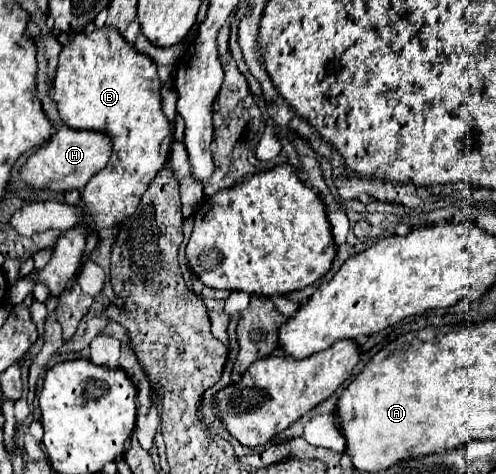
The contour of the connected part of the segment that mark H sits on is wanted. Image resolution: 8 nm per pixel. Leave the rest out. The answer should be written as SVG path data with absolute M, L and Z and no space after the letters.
M62 125L56 135L44 143L22 167L22 179L34 189L50 189L50 191L82 191L92 175L102 171L110 159L112 141L106 133L100 131L74 131Z

